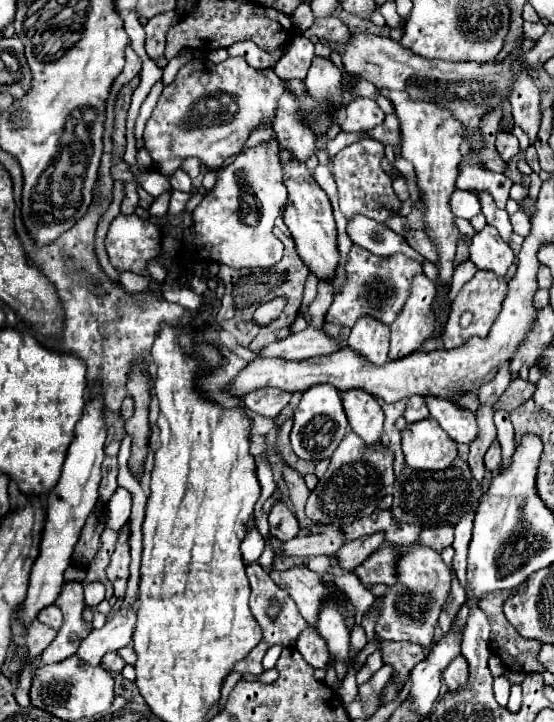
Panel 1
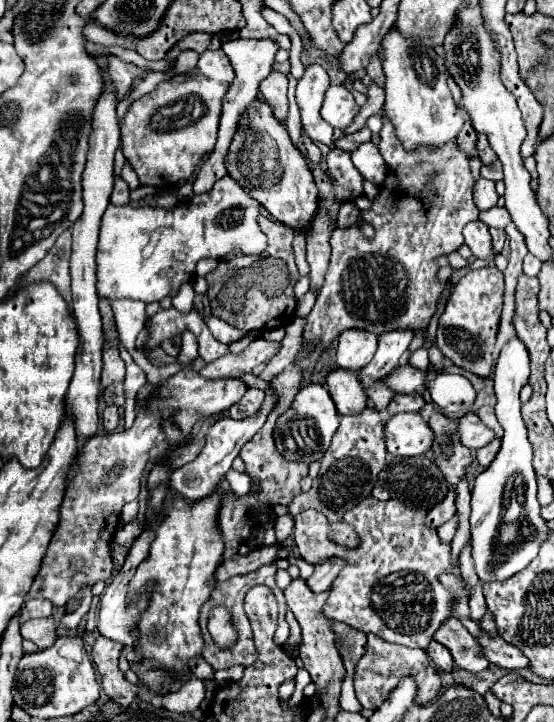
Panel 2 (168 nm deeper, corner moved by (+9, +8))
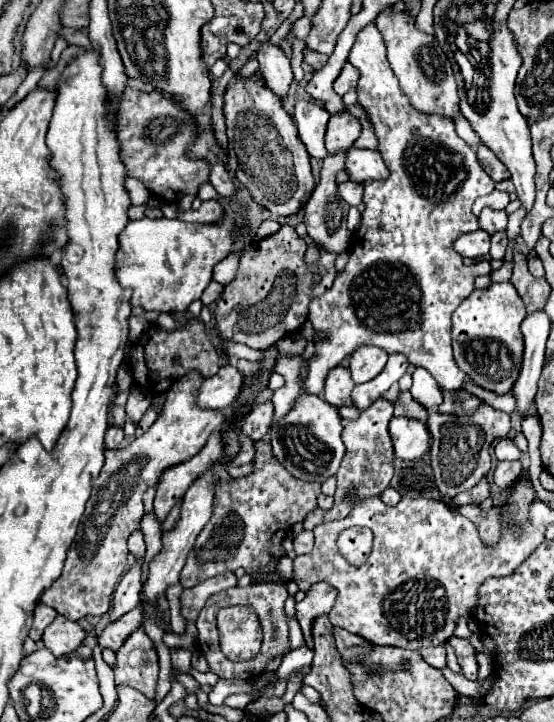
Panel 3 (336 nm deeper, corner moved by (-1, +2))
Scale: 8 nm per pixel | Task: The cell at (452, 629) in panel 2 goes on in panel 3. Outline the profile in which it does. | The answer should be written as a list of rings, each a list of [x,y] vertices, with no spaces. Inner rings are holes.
[[[452,636],[448,642],[450,642],[452,648],[456,650],[458,664],[460,664],[460,668],[462,668],[462,674],[464,674],[468,680],[476,680],[476,676],[478,676],[478,662],[476,662],[476,650],[472,648],[472,644],[468,644],[466,640],[456,638],[456,636]]]

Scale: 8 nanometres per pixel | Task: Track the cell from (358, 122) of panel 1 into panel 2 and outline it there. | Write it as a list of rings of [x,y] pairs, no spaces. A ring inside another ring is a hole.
[[[330,86],[322,104],[322,118],[332,128],[348,128],[358,116],[358,112],[360,106],[356,104],[350,90],[346,90],[344,86]]]

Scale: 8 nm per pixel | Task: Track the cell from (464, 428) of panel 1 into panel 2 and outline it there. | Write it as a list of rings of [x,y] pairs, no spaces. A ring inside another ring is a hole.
[[[468,412],[458,422],[458,436],[466,448],[478,450],[494,438],[494,432],[490,428],[486,428],[474,412]]]

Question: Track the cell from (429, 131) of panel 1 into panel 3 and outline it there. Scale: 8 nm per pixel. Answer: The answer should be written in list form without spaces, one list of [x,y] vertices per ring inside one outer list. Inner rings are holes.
[[[392,6],[384,8],[376,20],[376,28],[384,38],[388,50],[388,62],[400,80],[402,92],[410,98],[412,106],[426,114],[446,114],[454,116],[458,112],[458,90],[452,64],[442,52],[440,44],[432,34],[426,34],[416,28],[416,20],[406,12],[394,12]]]

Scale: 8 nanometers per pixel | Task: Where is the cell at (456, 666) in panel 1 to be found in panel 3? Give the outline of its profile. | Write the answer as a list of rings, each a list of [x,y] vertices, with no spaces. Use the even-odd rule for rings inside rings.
[[[436,646],[436,648],[424,648],[422,652],[422,658],[434,666],[434,668],[444,668],[446,666],[446,650],[444,646]]]

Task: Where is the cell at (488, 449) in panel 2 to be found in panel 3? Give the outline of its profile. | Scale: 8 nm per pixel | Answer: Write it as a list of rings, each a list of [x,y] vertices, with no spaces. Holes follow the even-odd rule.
[[[498,462],[494,470],[494,482],[502,490],[508,490],[516,484],[516,478],[522,476],[522,464],[520,462]]]

